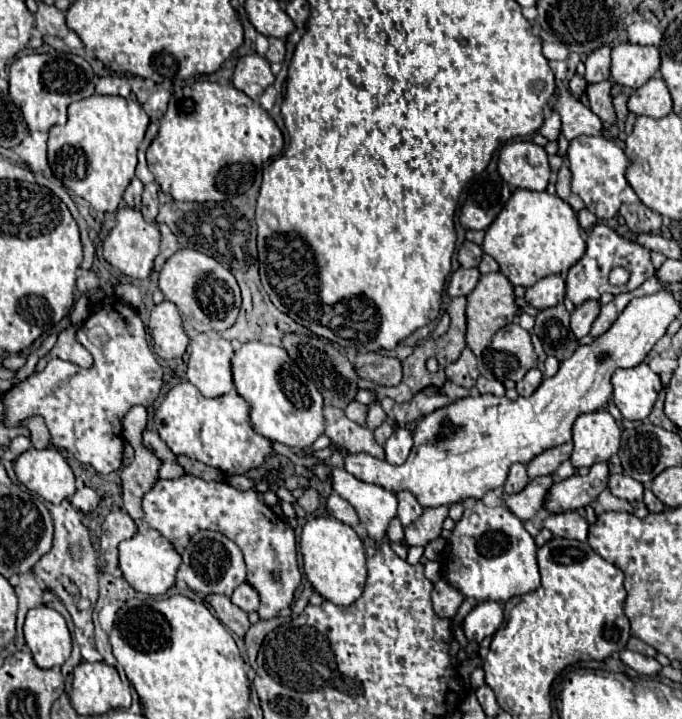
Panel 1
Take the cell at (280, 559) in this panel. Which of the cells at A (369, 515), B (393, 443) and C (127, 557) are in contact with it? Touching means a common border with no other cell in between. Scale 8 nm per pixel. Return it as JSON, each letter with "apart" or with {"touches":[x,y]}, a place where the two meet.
{"A":"apart","B":"apart","C":{"touches":[163,537]}}

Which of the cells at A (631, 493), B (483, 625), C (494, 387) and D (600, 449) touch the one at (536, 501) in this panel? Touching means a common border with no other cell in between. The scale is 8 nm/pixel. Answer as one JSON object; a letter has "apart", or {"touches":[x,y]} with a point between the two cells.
{"A":"apart","B":"apart","C":"apart","D":"apart"}

